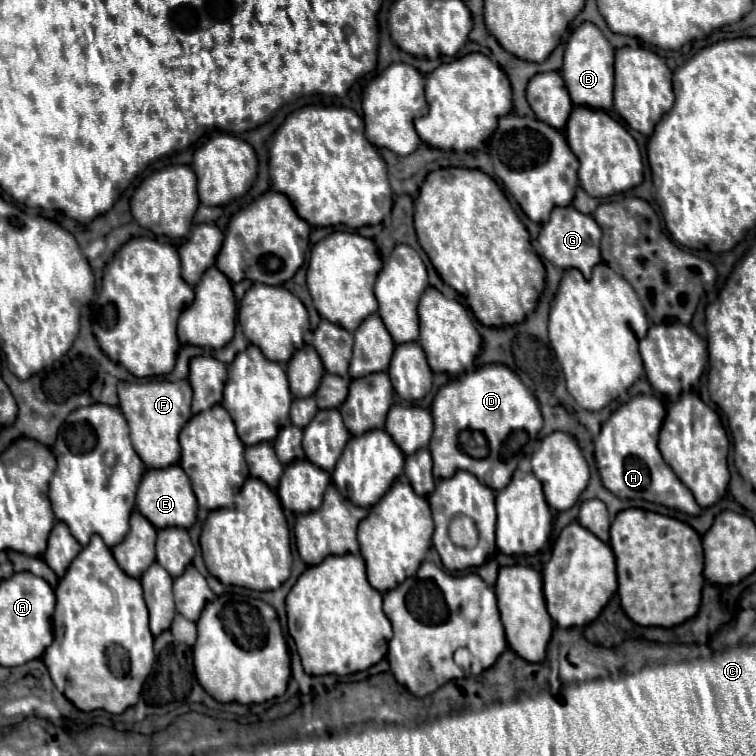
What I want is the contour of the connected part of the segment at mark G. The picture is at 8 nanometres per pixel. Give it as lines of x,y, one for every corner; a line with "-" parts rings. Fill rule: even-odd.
573,205
555,207
551,211
551,219
541,227
541,233
539,233
539,245
541,245
543,257
547,261
551,261
559,269
575,267
587,279
591,277
593,267
601,261
599,241
601,241
601,229
595,223
595,219
591,215
585,215
585,213
577,211

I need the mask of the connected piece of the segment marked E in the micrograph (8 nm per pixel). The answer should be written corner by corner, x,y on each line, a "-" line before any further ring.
171,465
167,469
147,469
137,493
137,509
147,517
157,529
163,527
183,527
189,529
197,517
197,501
191,489
189,477
179,469
179,465

